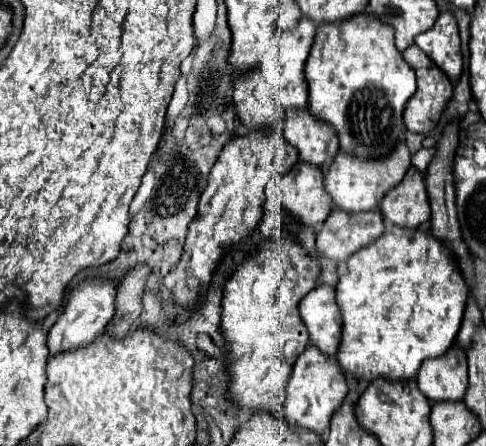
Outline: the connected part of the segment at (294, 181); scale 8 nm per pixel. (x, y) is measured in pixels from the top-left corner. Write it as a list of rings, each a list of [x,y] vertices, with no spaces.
[[[298,160],[292,166],[290,172],[280,176],[278,188],[280,188],[280,206],[284,210],[288,210],[302,224],[320,228],[322,222],[332,212],[332,200],[330,200],[330,194],[324,188],[324,170],[320,166],[310,166],[308,162],[300,162]]]

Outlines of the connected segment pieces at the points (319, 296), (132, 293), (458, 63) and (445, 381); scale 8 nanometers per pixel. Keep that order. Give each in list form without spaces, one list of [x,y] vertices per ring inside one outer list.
[[[318,284],[300,302],[300,316],[310,332],[310,342],[324,354],[334,356],[342,340],[342,314],[336,302],[336,288]]]
[[[136,264],[118,284],[118,298],[116,298],[116,314],[114,324],[108,326],[108,330],[116,338],[124,338],[132,328],[134,322],[138,322],[142,312],[142,294],[146,290],[150,268],[146,264]]]
[[[450,10],[440,12],[436,24],[418,34],[416,44],[436,62],[436,66],[456,82],[462,72],[462,54],[460,54],[460,36],[456,18]]]
[[[452,344],[446,354],[424,360],[416,380],[428,400],[462,400],[468,388],[466,352]]]

